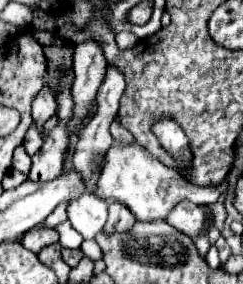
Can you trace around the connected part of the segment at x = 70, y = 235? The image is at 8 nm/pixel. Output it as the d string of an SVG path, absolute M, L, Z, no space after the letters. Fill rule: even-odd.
M68 221L56 225L54 229L56 229L58 235L60 235L60 245L62 245L62 247L68 247L68 249L80 249L80 245L82 245L84 239L82 239L82 235L80 235L78 231L72 229L72 225L70 225Z

